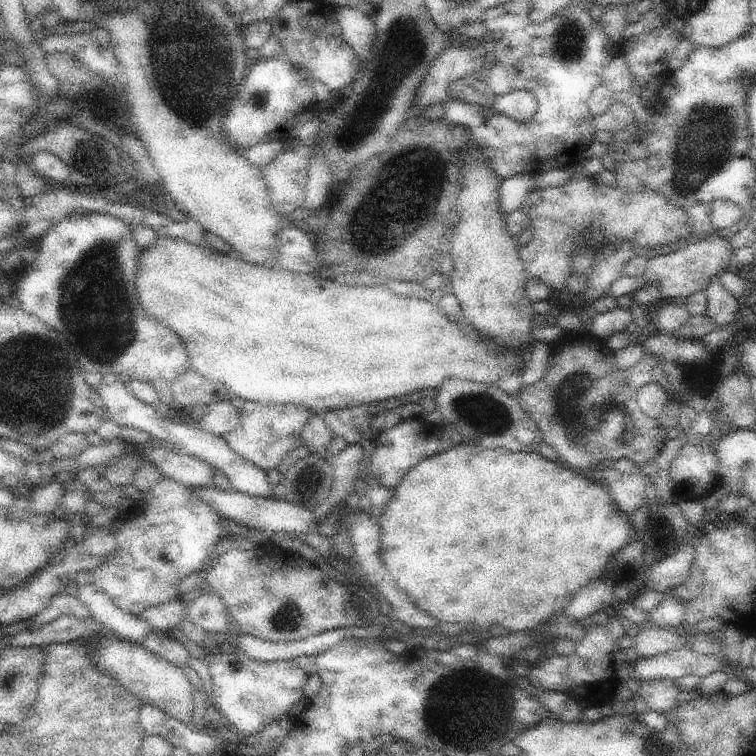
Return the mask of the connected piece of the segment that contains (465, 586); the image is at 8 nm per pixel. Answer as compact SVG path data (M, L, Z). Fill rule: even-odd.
M457 442L453 448L445 450L443 454L429 456L415 464L399 482L395 492L391 492L389 502L383 508L381 520L381 562L387 568L387 572L393 576L393 582L409 594L409 600L419 608L431 614L437 622L457 622L457 624L477 624L479 628L487 630L491 626L503 626L507 632L517 634L517 632L531 632L545 620L553 620L553 616L559 616L565 612L565 608L571 604L573 596L593 582L595 578L605 576L605 566L609 558L613 558L623 544L627 542L631 534L631 524L629 516L619 512L619 508L613 502L613 496L609 492L609 486L605 486L599 478L585 478L583 474L571 470L571 468L561 468L559 464L547 462L545 458L539 456L539 452L509 452L505 448L491 448L485 450L477 442L463 444Z

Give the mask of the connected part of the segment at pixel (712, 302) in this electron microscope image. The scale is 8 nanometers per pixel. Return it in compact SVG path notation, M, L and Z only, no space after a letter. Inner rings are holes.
M715 276L707 288L707 318L711 318L717 326L727 326L733 322L735 314L741 310L739 300L735 300L719 282L719 276Z

